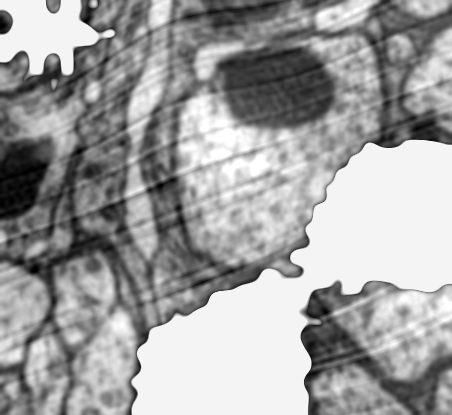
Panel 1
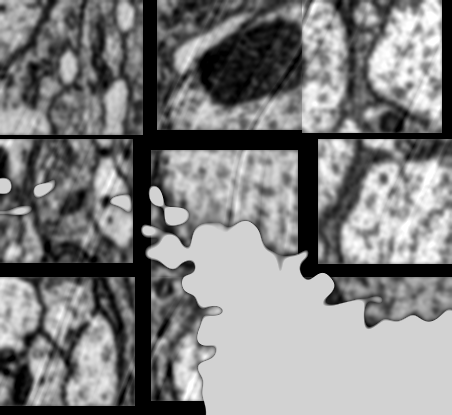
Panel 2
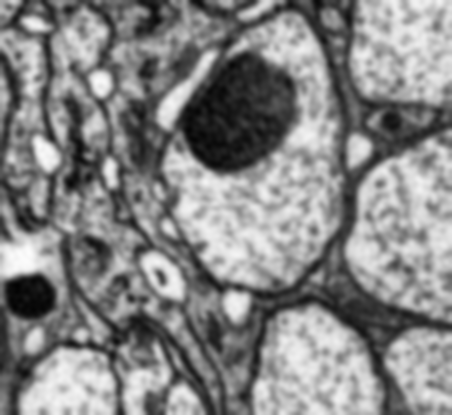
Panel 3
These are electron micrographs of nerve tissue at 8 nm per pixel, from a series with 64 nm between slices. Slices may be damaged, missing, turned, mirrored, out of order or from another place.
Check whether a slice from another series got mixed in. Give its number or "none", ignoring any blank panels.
none

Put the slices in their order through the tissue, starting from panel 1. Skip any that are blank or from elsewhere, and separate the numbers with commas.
1, 2, 3

